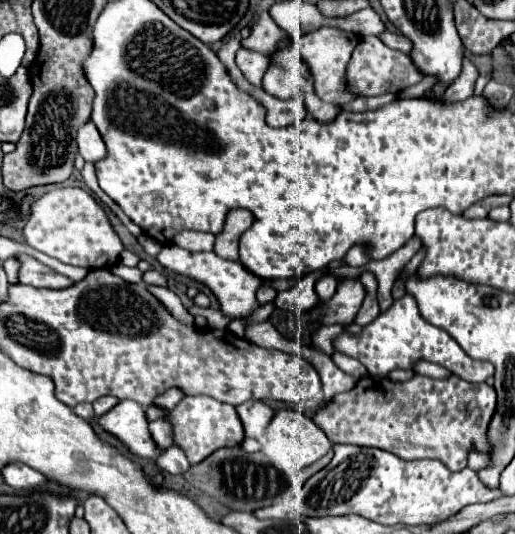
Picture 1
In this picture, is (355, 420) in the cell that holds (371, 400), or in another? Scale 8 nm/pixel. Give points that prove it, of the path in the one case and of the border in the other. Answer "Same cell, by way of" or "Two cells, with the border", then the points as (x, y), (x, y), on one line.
Same cell, by way of (361, 406)

